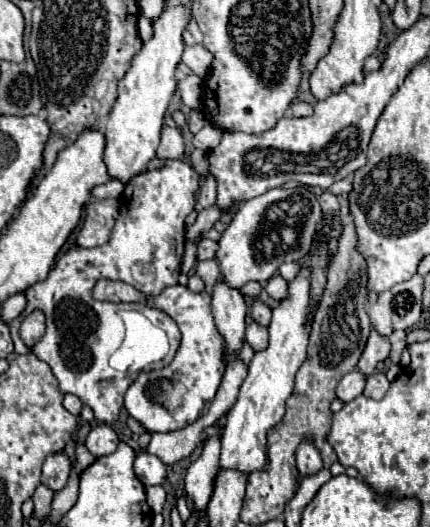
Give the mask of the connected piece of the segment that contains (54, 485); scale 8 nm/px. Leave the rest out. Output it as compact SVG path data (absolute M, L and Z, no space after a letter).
M57 452L57 454L51 454L45 464L43 464L43 476L41 476L41 482L51 488L51 490L61 490L65 488L67 484L67 478L69 478L69 472L71 472L71 462L67 458L65 452Z

